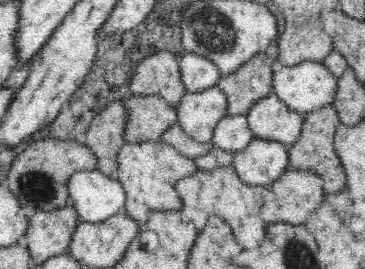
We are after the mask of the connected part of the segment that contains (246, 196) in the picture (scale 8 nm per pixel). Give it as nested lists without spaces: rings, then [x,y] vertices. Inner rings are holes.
[[[233,165],[217,167],[213,170],[195,171],[189,177],[185,177],[177,181],[174,189],[182,200],[183,217],[193,221],[197,225],[197,229],[201,229],[201,225],[205,225],[209,215],[219,215],[223,217],[231,229],[235,231],[235,239],[237,243],[241,243],[243,247],[255,247],[263,241],[263,237],[259,237],[257,231],[265,233],[267,225],[261,225],[261,193],[263,187],[249,186],[244,183],[237,175]]]

